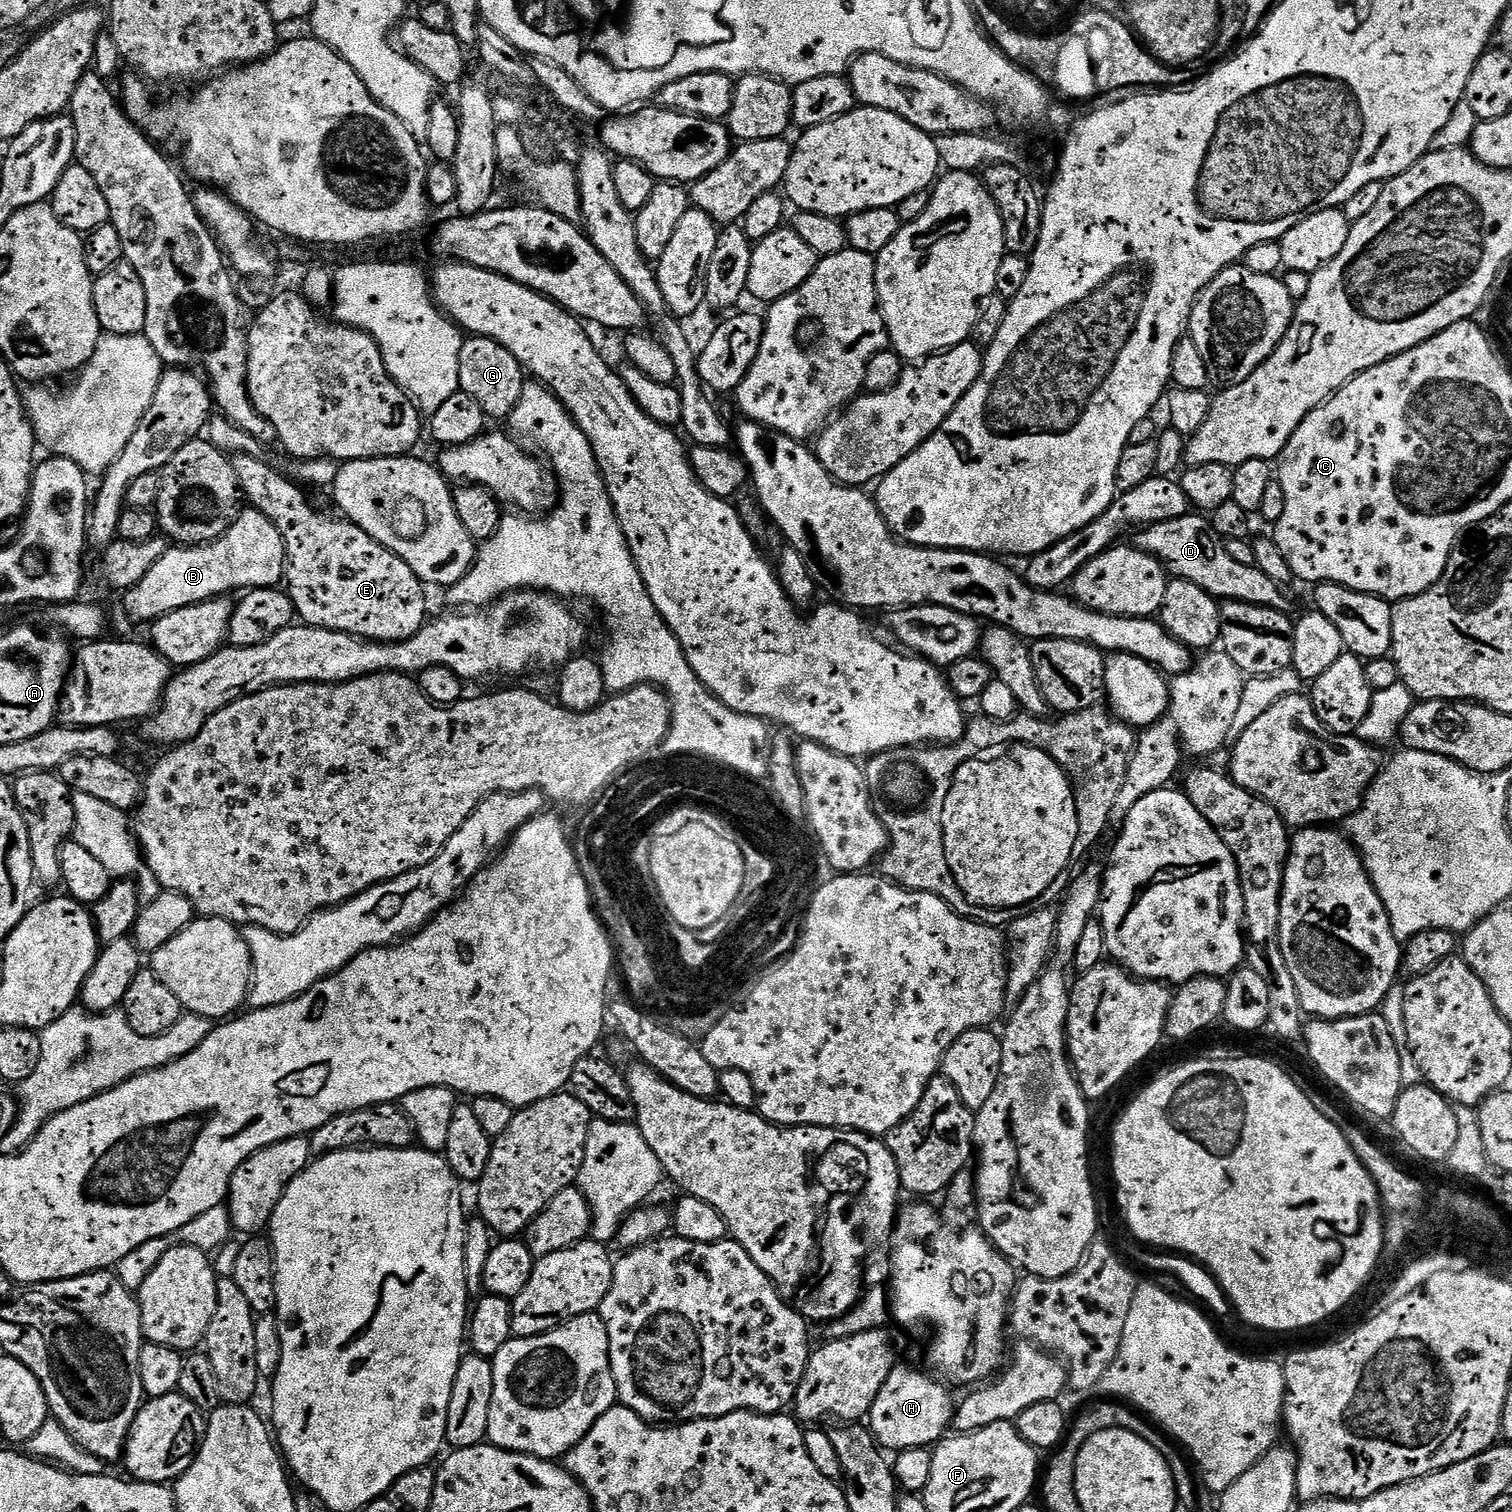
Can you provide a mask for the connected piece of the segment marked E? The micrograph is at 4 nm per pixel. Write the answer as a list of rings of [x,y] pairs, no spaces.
[[[253,456],[231,457],[234,474],[240,480],[243,499],[251,507],[257,508],[282,534],[284,558],[286,561],[286,591],[294,602],[297,617],[311,628],[325,628],[335,632],[345,632],[359,636],[361,640],[375,640],[378,644],[394,644],[397,640],[408,640],[423,628],[429,619],[428,604],[424,601],[425,585],[386,546],[382,546],[366,530],[347,518],[335,520],[324,512],[319,512],[308,501],[303,487],[295,479],[283,476],[276,468],[268,465],[267,459],[259,460]]]

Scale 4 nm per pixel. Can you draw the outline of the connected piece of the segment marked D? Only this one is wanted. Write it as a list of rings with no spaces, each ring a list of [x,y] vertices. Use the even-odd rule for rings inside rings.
[[[1189,514],[1170,522],[1150,524],[1147,528],[1139,529],[1135,536],[1135,547],[1155,556],[1173,577],[1194,582],[1194,586],[1202,586],[1202,590],[1216,597],[1217,601],[1237,600],[1263,608],[1287,609],[1288,596],[1284,593],[1287,591],[1266,578],[1266,574],[1262,574],[1255,564],[1242,566],[1242,562],[1230,558],[1227,543],[1220,539],[1211,519],[1203,515]]]

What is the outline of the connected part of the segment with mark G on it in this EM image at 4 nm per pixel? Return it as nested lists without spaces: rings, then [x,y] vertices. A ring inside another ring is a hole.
[[[469,335],[460,345],[460,357],[458,358],[458,378],[460,379],[460,391],[470,394],[478,406],[493,421],[511,417],[512,411],[518,406],[522,398],[522,390],[526,383],[524,368],[498,342],[494,342],[485,336]]]

